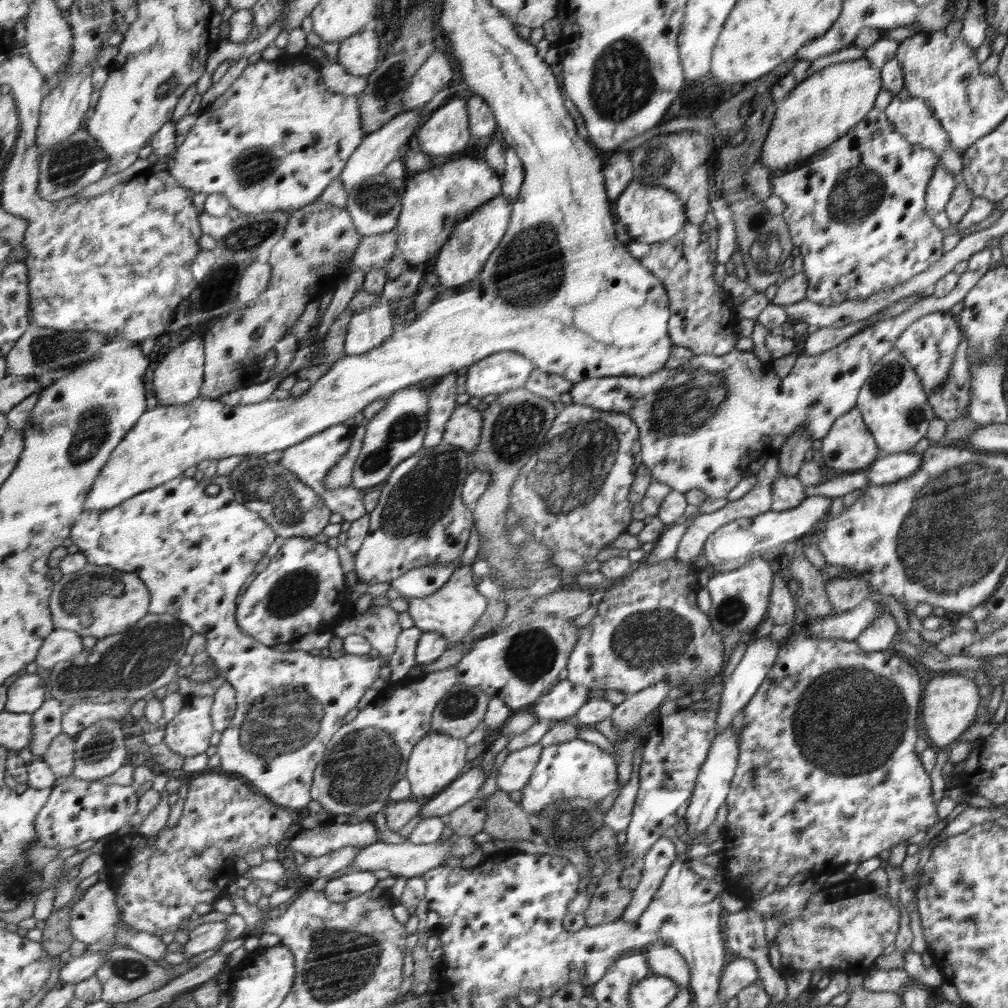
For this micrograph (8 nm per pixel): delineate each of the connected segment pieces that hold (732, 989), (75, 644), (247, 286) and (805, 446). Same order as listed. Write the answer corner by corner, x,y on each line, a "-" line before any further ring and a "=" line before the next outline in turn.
736,958
724,968
720,979
718,1000
728,1002
737,996
742,988
754,984
759,978
756,964
748,958
=
64,628
56,629
44,643
37,664
53,670
58,664
84,655
85,651
84,638
79,632
=
268,261
248,262
244,274
240,279
238,301
249,304
266,291
271,277
271,266
=
799,428
792,432
787,438
787,442
783,444
779,452
779,474
782,476
794,476
798,474
806,452
812,446
812,438
806,432
806,428

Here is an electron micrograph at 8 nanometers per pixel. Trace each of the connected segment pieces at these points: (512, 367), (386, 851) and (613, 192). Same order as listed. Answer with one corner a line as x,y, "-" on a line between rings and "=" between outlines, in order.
518,351
495,352
468,368
466,376
461,379
461,391
481,398
487,394
498,395
506,391
514,391
526,386
527,380
536,370
535,361
528,359
=
463,836
461,839
462,842
456,842
454,846
444,846
444,843
440,841
432,842
432,844
414,844
407,840
406,842
402,842
402,844
393,844
378,840
374,844
364,847
362,851
358,851
358,857
352,859
352,863
348,865
348,868
352,871
362,870
370,872
386,869
396,877
406,876
406,878
410,878
422,876
433,868
446,865
445,858
447,856
453,855
462,859
478,848
478,844
474,842
472,836
=
623,148
621,151
615,151
608,154
608,164
604,164
604,181
608,196
614,200
618,199
626,189
630,186
632,180
632,164
628,148

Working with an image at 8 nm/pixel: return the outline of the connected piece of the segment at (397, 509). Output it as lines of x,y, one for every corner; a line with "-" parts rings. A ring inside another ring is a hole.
442,441
436,446
424,448
422,451
419,451
418,454
412,455
410,459
404,460
394,471
392,471
390,478
381,485
381,493
377,505
374,507
374,510
369,513
368,535
366,536
366,539
364,539
364,543
359,549
359,552
354,556
353,567
358,576
358,583
390,583
392,580
399,579
399,576
402,576
404,573
412,571
413,569
424,567
431,563
434,565
448,565
453,561
456,561
456,558
465,551
468,540
470,540
470,530
472,530
472,526
474,526
472,510
470,510
470,507
466,508
466,506
460,502
462,484
464,484
464,480
467,480
466,476
468,476
468,462
470,462
470,460
468,460
468,452
464,451
462,447

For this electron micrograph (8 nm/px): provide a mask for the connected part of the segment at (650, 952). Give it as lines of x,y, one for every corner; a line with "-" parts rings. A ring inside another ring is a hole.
654,939
643,950
648,956
653,974
672,977
680,988
689,989
691,968
675,946
660,939

